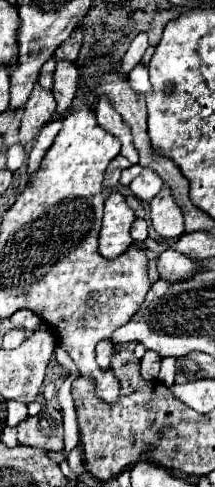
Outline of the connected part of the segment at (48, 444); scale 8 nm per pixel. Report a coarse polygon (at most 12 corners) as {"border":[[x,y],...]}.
{"border":[[44,408],[18,426],[18,442],[62,452],[62,414]]}

